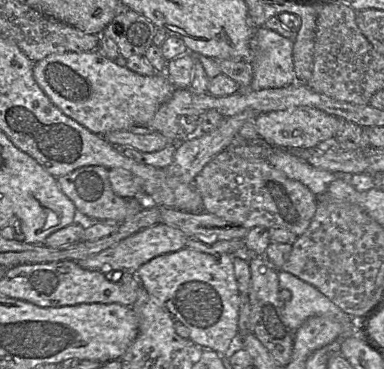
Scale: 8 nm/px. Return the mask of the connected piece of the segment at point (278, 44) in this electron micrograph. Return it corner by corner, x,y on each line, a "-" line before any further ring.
264,26
257,28
254,34
255,58
251,63
253,70
252,81
248,89
240,90
259,91
261,89
280,88
296,82
296,75
293,63
293,45
294,45
293,38
283,37
279,35
277,32
268,29

